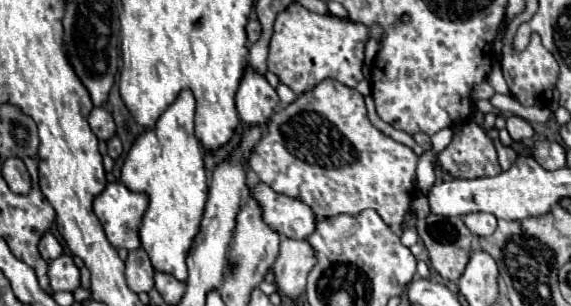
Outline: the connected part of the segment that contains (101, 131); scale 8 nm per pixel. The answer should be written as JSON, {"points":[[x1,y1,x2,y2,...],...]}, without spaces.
{"points":[[93,107,87,121,89,121,89,127,93,129,93,133,99,139,107,141,109,137,115,135,115,121,113,121,111,113,105,107]]}

